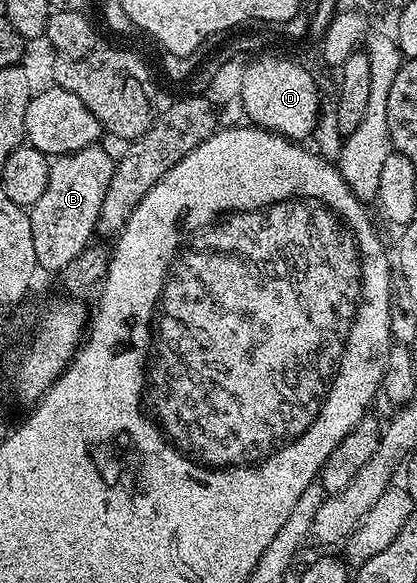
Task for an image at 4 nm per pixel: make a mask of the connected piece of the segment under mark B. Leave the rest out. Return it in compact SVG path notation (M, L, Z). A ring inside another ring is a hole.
M101 147L84 148L66 156L52 157L47 190L43 190L43 198L28 209L38 269L45 271L46 268L53 274L60 273L61 268L75 258L75 254L90 247L115 165L114 157L109 157L108 150Z

